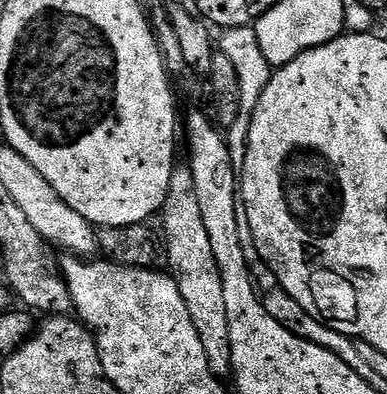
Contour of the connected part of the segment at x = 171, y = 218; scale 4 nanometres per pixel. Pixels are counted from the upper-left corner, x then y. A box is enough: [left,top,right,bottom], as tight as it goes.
[159,165,231,376]

